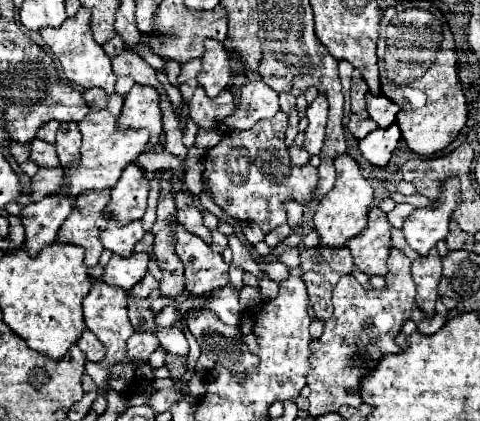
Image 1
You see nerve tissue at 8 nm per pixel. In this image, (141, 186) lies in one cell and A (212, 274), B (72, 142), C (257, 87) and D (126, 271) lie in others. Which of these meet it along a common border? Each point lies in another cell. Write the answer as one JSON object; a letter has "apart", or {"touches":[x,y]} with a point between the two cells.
{"A":"apart","B":"apart","C":"apart","D":"apart"}

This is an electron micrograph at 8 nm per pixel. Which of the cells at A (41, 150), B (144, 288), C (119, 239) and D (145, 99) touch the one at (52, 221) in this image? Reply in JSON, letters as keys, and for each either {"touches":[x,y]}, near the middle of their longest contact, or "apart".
{"A":"apart","B":"apart","C":"apart","D":"apart"}

